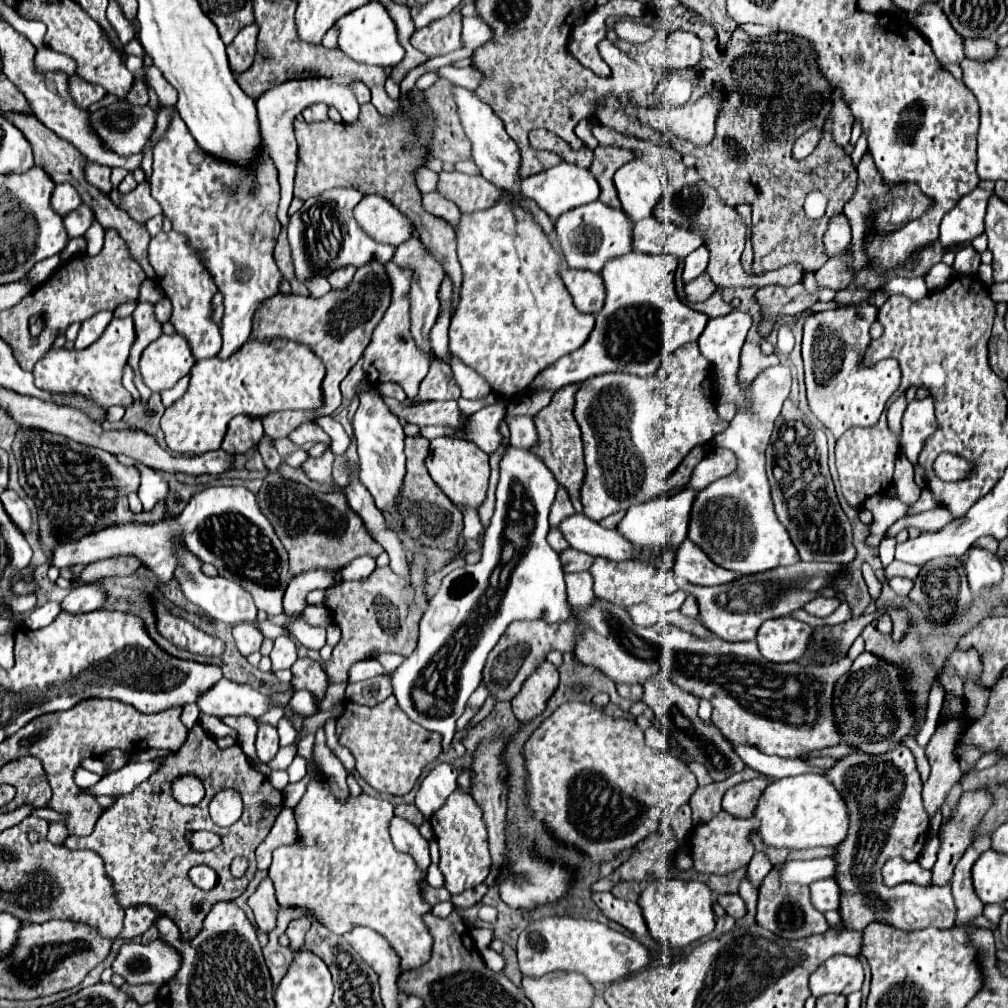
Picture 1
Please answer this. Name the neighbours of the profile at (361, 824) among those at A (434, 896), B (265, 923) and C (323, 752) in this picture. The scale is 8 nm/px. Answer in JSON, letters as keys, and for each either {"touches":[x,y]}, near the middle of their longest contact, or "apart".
{"A":{"touches":[421,893]},"B":{"touches":[275,891]},"C":{"touches":[329,786]}}

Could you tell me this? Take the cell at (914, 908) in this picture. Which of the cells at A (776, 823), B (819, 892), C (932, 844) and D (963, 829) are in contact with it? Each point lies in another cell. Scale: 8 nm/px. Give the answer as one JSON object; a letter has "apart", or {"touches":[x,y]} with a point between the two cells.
{"A":{"touches":[844,804]},"B":{"touches":[839,892]},"C":{"touches":[923,847]},"D":{"touches":[940,885]}}

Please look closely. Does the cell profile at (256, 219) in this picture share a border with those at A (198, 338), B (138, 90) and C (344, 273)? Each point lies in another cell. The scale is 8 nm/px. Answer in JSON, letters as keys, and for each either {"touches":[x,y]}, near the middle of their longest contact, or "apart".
{"A":{"touches":[197,257]},"B":{"touches":[142,82]},"C":"apart"}

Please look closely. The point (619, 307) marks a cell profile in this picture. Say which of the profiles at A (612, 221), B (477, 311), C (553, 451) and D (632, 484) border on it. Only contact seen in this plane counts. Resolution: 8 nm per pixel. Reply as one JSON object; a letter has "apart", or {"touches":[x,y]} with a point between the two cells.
{"A":{"touches":[613,258]},"B":{"touches":[562,356]},"C":{"touches":[567,384]},"D":{"touches":[620,372]}}

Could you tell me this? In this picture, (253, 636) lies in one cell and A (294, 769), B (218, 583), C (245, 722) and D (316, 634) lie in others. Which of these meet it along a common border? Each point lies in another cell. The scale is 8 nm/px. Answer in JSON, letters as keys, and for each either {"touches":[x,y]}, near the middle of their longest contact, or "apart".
{"A":"apart","B":{"touches":[243,622]},"C":"apart","D":"apart"}

